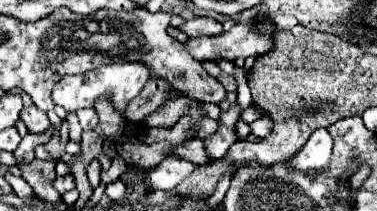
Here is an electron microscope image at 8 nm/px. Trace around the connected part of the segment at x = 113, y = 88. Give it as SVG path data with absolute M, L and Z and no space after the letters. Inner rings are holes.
M117 62L117 64L107 64L107 66L101 66L97 70L91 70L87 74L77 74L77 76L65 76L61 78L55 88L53 88L53 102L57 106L63 106L67 112L77 112L81 108L87 108L87 106L93 106L97 98L109 94L111 100L115 102L115 108L117 112L123 116L123 110L127 108L127 102L131 98L135 98L145 82L151 78L151 72L143 66L139 66L139 62Z

